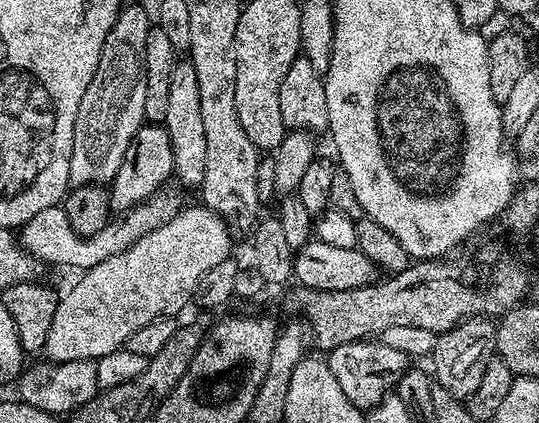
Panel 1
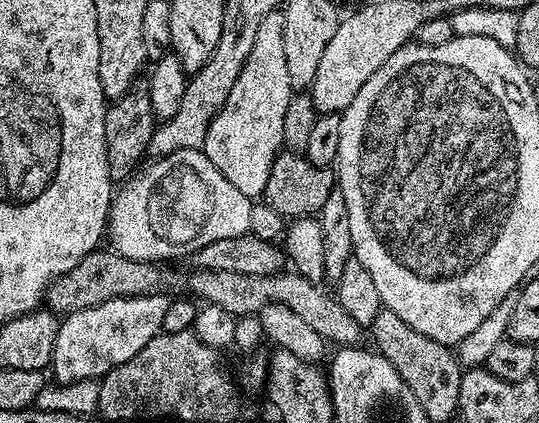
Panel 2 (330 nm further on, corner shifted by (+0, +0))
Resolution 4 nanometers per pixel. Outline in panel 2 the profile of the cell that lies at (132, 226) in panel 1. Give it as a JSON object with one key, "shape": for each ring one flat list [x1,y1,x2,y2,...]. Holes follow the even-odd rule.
{"shape":[[201,149,174,150,174,154,153,159,151,163,149,168,141,167,121,187,125,188,113,195,106,229,107,239,112,239,111,251,135,260,170,262,174,256,191,257,202,246,218,242,218,238,238,238,248,232,253,201,222,175]]}

